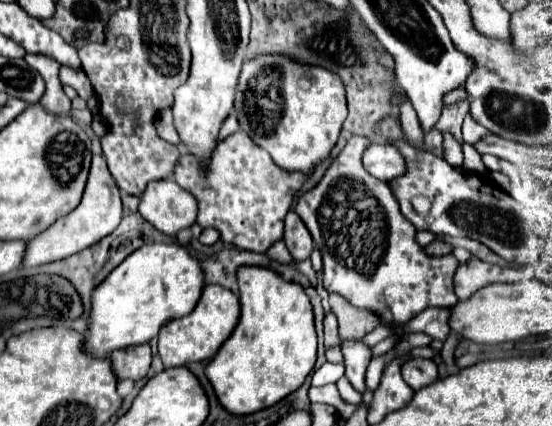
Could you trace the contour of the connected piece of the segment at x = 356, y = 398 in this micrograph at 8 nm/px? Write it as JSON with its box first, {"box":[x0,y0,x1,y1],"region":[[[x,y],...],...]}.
{"box":[336,376,362,405],"region":[[[345,376],[341,377],[336,384],[341,397],[347,403],[355,405],[362,401],[362,395],[353,388]]]}

